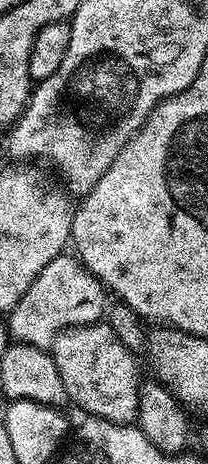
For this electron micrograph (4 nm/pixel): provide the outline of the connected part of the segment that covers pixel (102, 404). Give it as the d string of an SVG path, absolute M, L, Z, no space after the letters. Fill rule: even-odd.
M96 322L81 324L76 328L66 328L64 332L55 335L50 349L53 362L57 366L57 374L61 374L61 382L67 391L67 400L75 403L77 407L84 408L84 413L100 416L118 424L130 424L139 414L139 368L137 357L125 347L121 338L112 330L110 323Z

